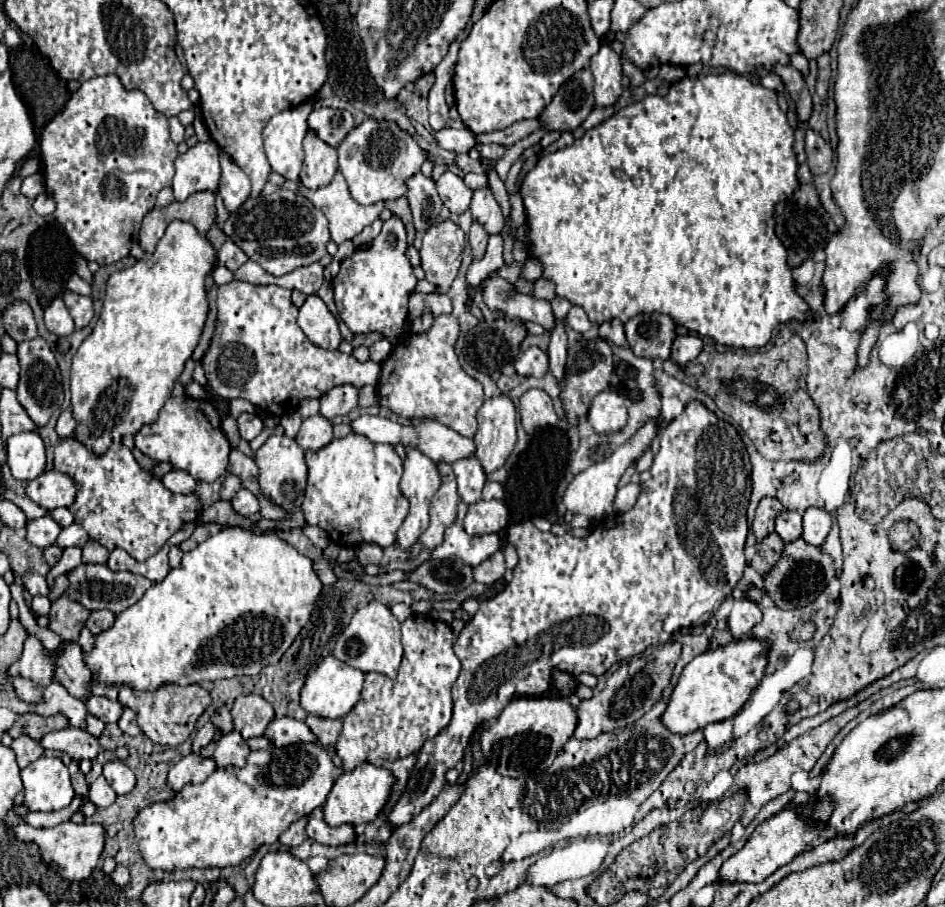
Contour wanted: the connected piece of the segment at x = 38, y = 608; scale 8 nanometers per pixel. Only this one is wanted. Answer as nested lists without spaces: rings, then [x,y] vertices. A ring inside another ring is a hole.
[[[35,596],[32,599],[31,611],[36,617],[48,615],[50,612],[51,604],[52,603],[48,596]]]

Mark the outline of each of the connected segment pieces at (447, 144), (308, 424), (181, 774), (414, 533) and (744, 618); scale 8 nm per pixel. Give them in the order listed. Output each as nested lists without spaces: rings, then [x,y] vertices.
[[[444,128],[440,132],[434,134],[434,140],[438,142],[440,148],[444,150],[452,150],[456,154],[466,154],[470,152],[478,140],[476,140],[476,134],[470,132],[470,130],[454,130],[454,128]]]
[[[322,414],[310,416],[302,422],[300,432],[296,436],[296,442],[304,448],[304,450],[318,450],[326,444],[330,444],[334,440],[332,434],[332,422],[328,418],[324,418]]]
[[[196,754],[184,756],[178,764],[174,764],[168,772],[168,786],[172,788],[172,794],[180,792],[186,784],[192,782],[204,782],[212,772],[216,770],[214,760],[200,758]]]
[[[406,446],[404,476],[402,476],[402,480],[400,480],[400,490],[402,490],[402,494],[404,494],[404,496],[408,498],[408,502],[410,502],[410,512],[408,512],[404,524],[400,526],[398,538],[396,538],[396,542],[398,542],[398,546],[400,546],[402,550],[410,550],[412,544],[420,538],[420,534],[428,528],[428,506],[430,506],[432,496],[438,492],[440,484],[442,484],[442,478],[440,478],[440,474],[438,474],[436,464],[434,464],[428,456],[424,456],[416,446]]]
[[[738,598],[734,600],[732,612],[728,616],[728,626],[730,632],[734,634],[734,638],[742,638],[746,634],[750,634],[750,630],[762,620],[762,610],[756,602],[748,600],[748,598]]]

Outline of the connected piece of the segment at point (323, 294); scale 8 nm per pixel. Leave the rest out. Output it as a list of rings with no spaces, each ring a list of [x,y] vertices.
[[[327,282],[327,284],[328,284],[327,287],[323,288],[324,286],[322,286],[319,289],[318,295],[328,306],[328,308],[332,312],[332,314],[335,315],[335,314],[337,314],[337,309],[336,309],[336,305],[334,302],[334,298],[333,298],[333,289],[330,287],[330,283]]]

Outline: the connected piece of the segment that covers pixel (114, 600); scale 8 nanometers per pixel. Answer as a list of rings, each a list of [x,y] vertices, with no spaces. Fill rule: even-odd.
[[[80,564],[70,572],[68,594],[88,610],[110,610],[114,614],[120,614],[124,608],[136,604],[150,586],[150,580],[134,572],[112,572],[106,564]]]

